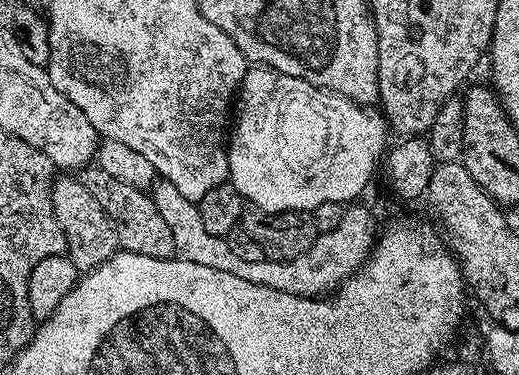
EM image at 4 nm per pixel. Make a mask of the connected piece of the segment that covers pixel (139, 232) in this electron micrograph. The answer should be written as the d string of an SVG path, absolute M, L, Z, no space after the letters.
M96 164L81 169L78 180L101 204L102 211L106 212L113 228L116 229L116 241L123 249L138 256L155 258L170 258L176 254L174 235L170 233L166 220L162 220L151 193L130 188L130 184L122 184L122 180L114 180L114 176L106 176L106 172L102 172Z

